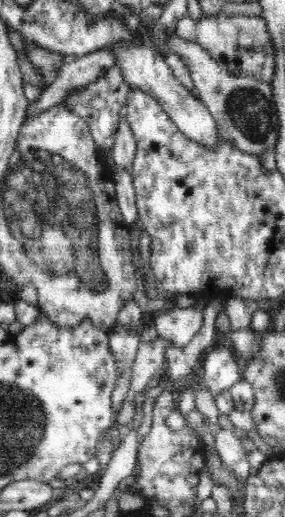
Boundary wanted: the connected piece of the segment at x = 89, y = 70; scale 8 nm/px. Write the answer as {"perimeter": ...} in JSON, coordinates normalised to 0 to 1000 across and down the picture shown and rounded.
{"perimeter":[[[389,89],[242,114],[207,132],[189,161],[165,164],[126,195],[102,197],[95,228],[161,217],[182,205],[211,203],[242,178],[295,170],[295,164],[354,149],[393,126],[404,126],[404,112]]]}

